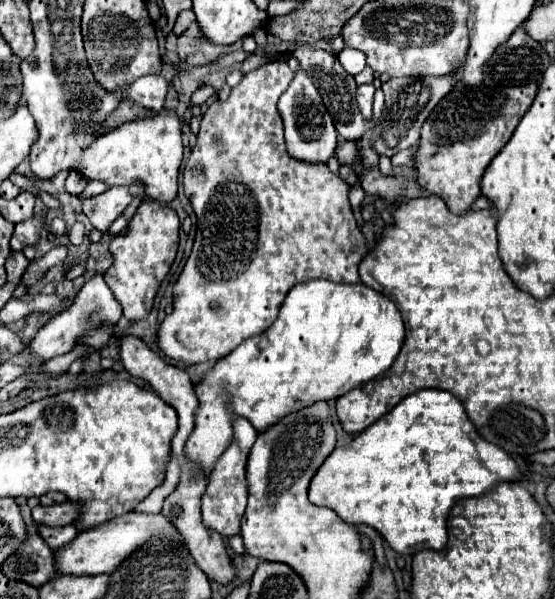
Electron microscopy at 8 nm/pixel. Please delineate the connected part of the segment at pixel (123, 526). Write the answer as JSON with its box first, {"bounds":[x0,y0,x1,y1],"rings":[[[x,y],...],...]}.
{"bounds":[54,513,178,575],"rings":[[[124,513],[122,517],[114,517],[98,527],[88,531],[80,531],[66,549],[54,549],[54,559],[58,559],[58,575],[100,575],[112,573],[134,549],[146,543],[150,537],[168,537],[178,539],[176,527],[166,521],[164,515],[146,515],[146,513]]]}

